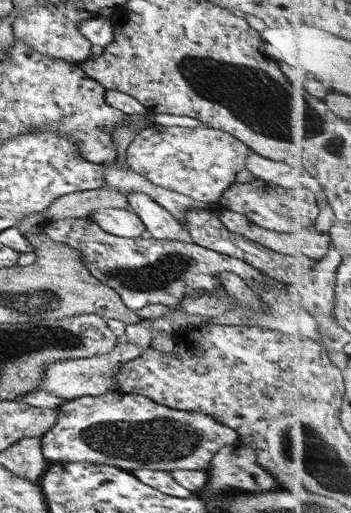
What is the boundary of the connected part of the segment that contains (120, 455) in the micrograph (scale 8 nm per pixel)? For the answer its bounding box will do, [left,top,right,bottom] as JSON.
[40,390,237,492]

